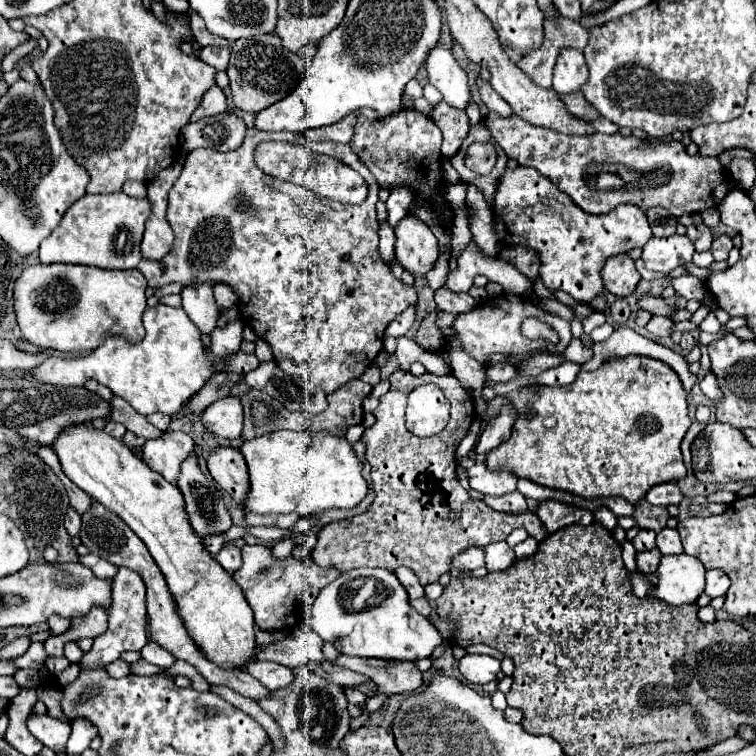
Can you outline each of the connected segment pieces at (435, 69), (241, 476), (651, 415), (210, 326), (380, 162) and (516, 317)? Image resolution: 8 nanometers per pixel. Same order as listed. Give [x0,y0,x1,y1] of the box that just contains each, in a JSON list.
[[422,46,470,110],[208,448,250,510],[486,356,692,504],[180,282,218,334],[350,110,442,198],[452,294,572,362]]

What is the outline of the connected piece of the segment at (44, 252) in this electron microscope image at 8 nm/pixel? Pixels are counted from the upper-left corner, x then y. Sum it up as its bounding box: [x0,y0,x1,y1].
[40,192,150,270]

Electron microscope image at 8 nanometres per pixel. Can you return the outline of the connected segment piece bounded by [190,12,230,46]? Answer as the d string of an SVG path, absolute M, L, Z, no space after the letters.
M190 12L190 28L192 28L194 40L196 40L200 46L230 46L228 40L218 38L218 36L214 36L212 32L208 32L208 28L204 26L204 20L202 20L196 12Z

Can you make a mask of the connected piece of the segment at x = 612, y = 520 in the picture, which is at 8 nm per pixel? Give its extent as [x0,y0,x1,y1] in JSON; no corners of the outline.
[594,508,618,530]

